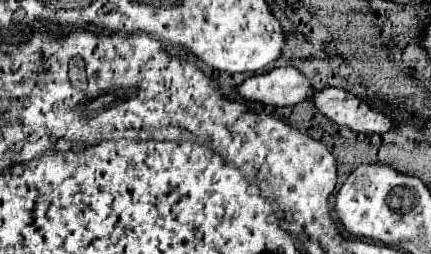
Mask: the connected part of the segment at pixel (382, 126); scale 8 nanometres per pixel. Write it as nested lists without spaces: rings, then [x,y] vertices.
[[[328,87],[322,91],[314,91],[314,97],[310,97],[310,103],[316,107],[316,111],[320,111],[336,125],[348,127],[352,131],[384,133],[394,127],[394,121],[390,121],[382,113],[376,113],[362,99],[354,97],[344,89]]]

